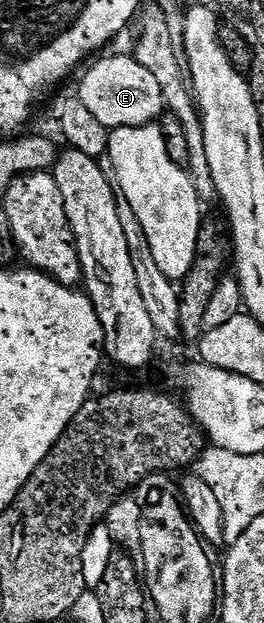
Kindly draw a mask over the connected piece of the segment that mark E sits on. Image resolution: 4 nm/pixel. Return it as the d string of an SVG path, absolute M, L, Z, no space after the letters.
M132 55L106 56L98 64L90 63L84 69L85 77L81 80L79 91L83 104L108 130L160 121L161 112L163 116L166 107L163 90L159 90L159 82L155 82L151 73L144 66L139 66L139 62Z

